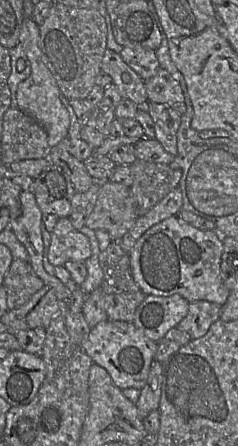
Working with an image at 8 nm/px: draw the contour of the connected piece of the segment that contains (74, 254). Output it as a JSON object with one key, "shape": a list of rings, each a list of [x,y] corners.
{"shape":[[[68,217],[59,218],[50,235],[48,260],[53,266],[85,262],[91,256],[88,238],[72,226]]]}

